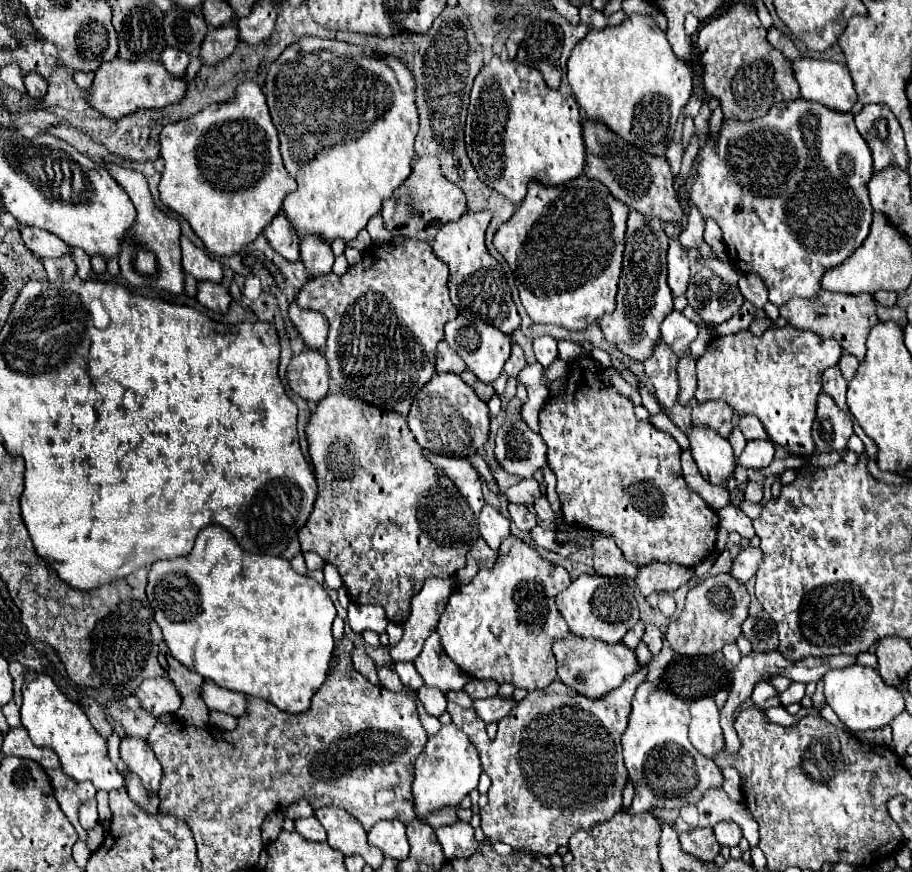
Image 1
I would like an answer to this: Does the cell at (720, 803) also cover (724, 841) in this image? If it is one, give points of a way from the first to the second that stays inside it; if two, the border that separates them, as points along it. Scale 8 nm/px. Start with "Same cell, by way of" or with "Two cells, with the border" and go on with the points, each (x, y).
Two cells, with the border (713, 827), (716, 821), (731, 822), (737, 824), (741, 828), (743, 837)

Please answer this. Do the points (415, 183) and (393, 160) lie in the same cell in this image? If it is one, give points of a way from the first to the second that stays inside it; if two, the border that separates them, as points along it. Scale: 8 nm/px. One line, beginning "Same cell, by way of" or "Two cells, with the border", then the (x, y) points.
Two cells, with the border (382, 206), (386, 200), (389, 200), (389, 197), (392, 197), (395, 189), (399, 188), (400, 184), (403, 184), (404, 180), (410, 176), (415, 157)

